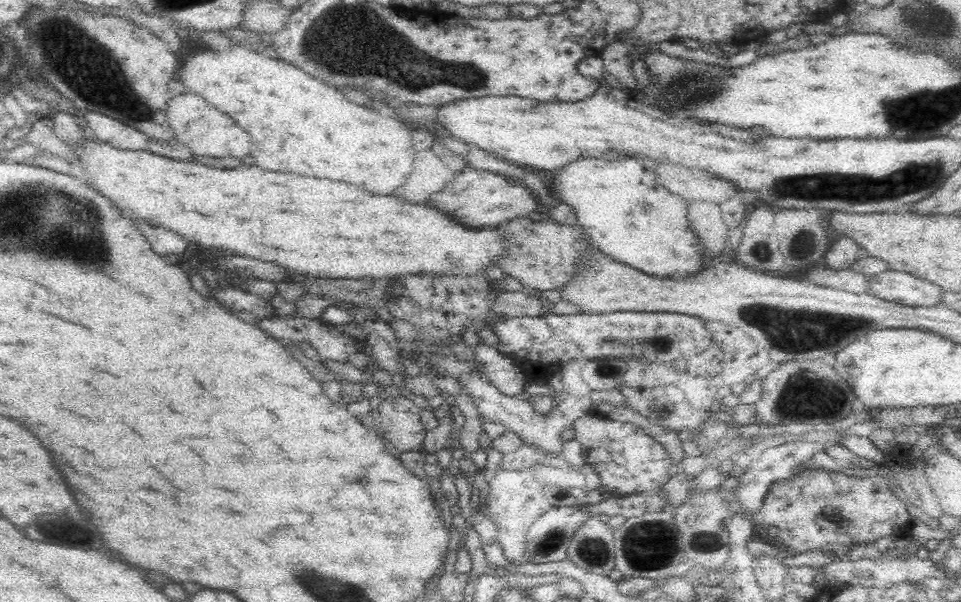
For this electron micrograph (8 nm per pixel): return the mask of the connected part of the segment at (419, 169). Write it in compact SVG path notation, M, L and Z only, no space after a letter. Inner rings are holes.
M431 150L418 152L412 172L394 194L412 204L425 204L431 194L442 190L454 175Z

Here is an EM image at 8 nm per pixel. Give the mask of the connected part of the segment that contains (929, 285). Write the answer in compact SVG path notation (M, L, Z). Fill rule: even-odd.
M898 270L870 277L870 294L904 306L934 306L941 302L943 292L932 282Z

